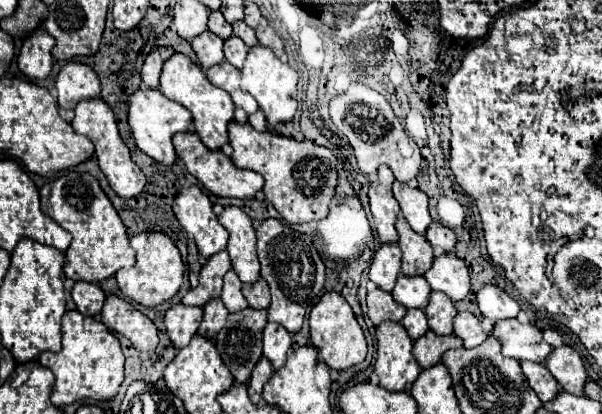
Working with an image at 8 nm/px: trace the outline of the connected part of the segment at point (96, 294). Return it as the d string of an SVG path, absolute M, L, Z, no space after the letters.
M75 282L73 286L73 300L77 304L77 310L85 316L97 316L103 308L105 294L99 288L99 284L87 284L87 282Z

